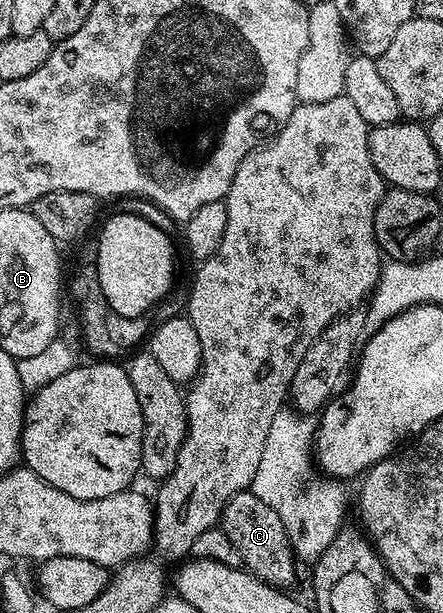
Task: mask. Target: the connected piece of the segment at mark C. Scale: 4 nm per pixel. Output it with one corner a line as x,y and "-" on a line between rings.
247,489
236,493
236,497
228,501
228,505
222,510
220,526
228,541
236,545
236,553
240,553
245,570
270,587
290,589
298,575
299,564
296,562
294,547
290,543
284,521
280,513
276,513
276,509
264,505
260,497

